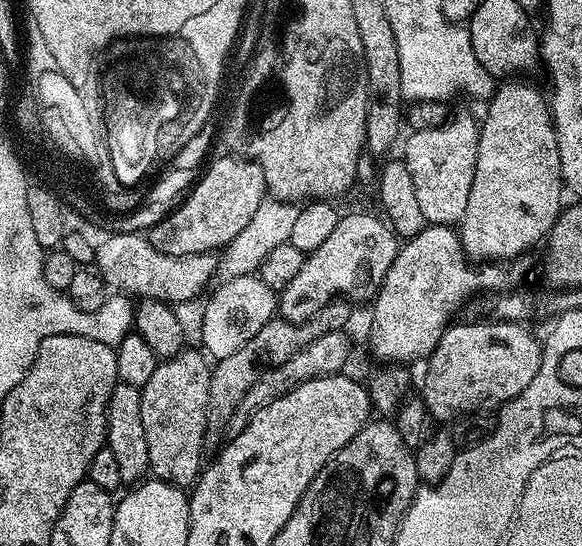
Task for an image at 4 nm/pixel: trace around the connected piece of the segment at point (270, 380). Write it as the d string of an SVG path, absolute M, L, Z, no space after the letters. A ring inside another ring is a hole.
M344 330L323 333L323 337L311 341L306 347L299 349L299 353L295 353L295 357L283 361L283 365L273 367L271 370L259 375L255 385L251 385L251 389L247 389L247 393L237 402L232 415L229 416L228 434L230 436L237 435L249 424L249 419L255 412L267 405L271 405L271 401L283 397L297 384L308 379L322 379L325 375L335 375L344 372L346 370L345 362L349 359L349 339L345 334Z

